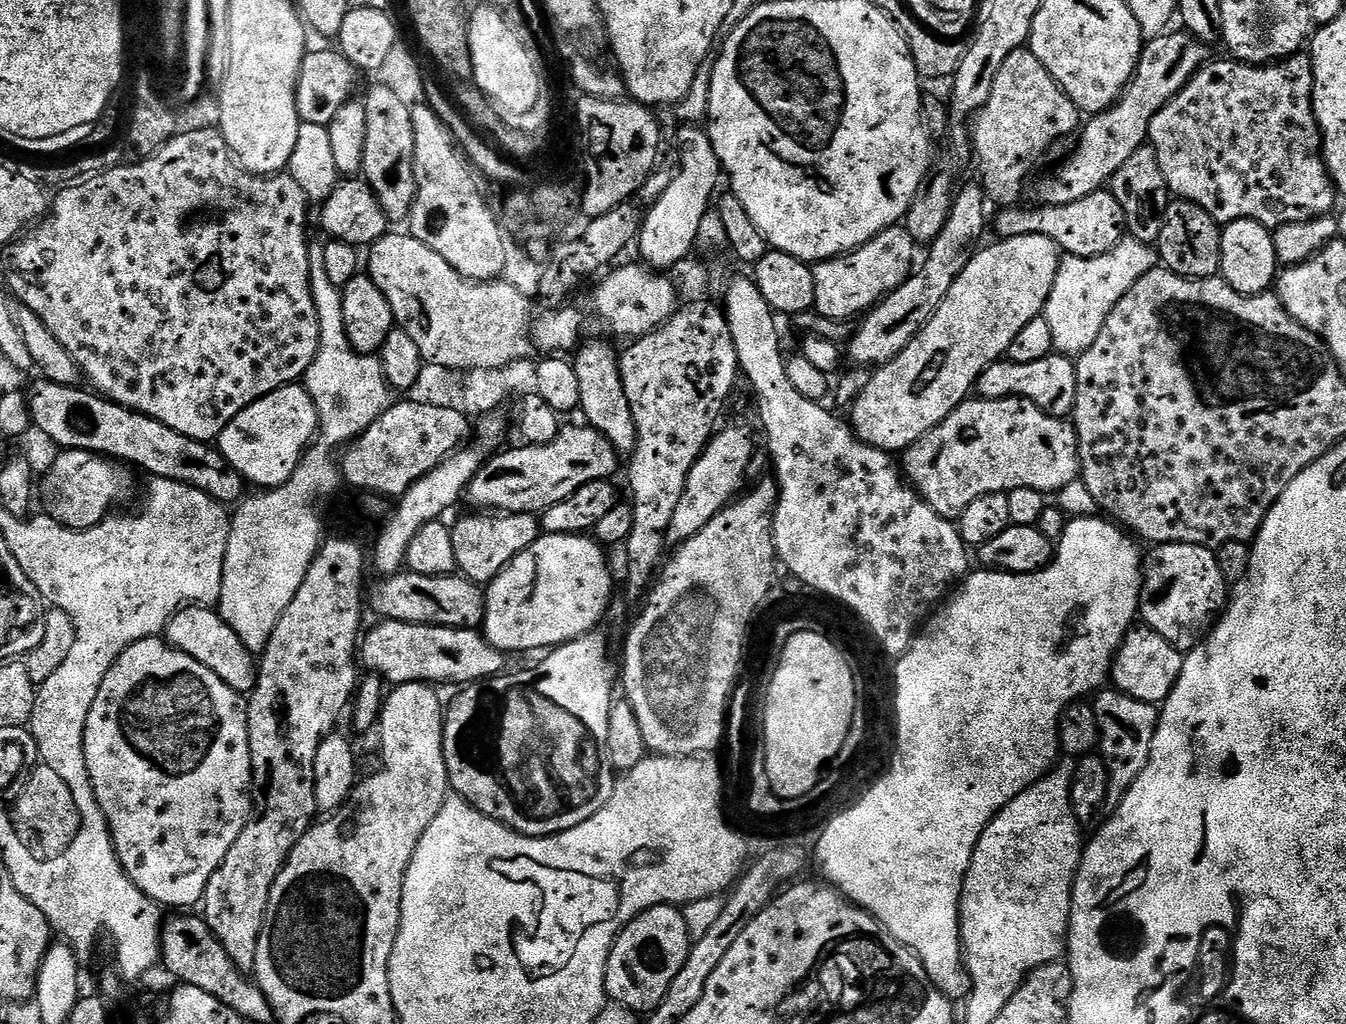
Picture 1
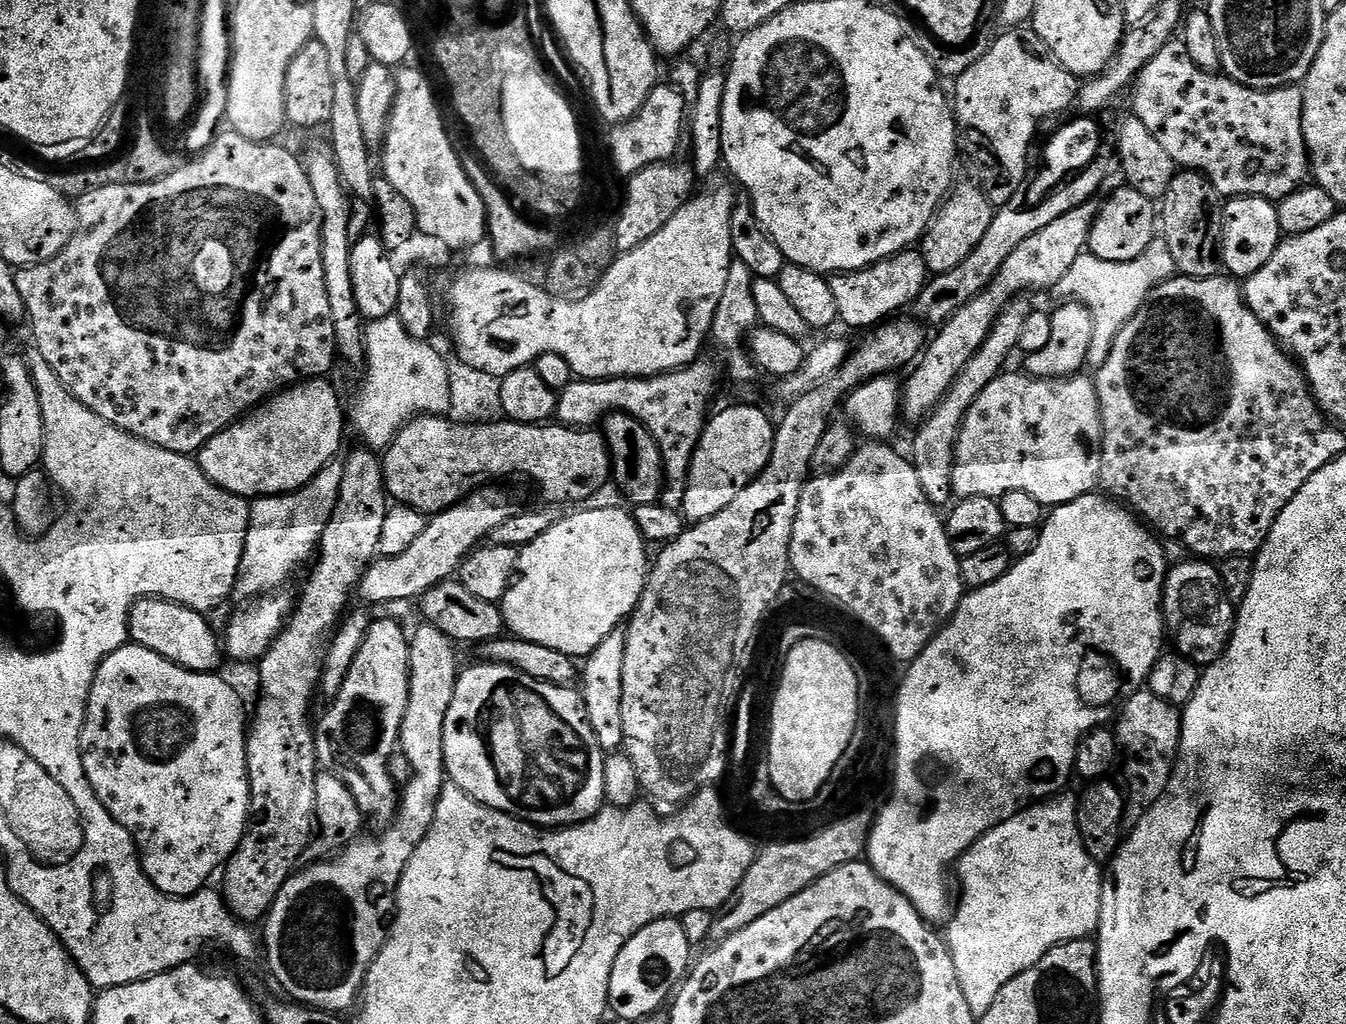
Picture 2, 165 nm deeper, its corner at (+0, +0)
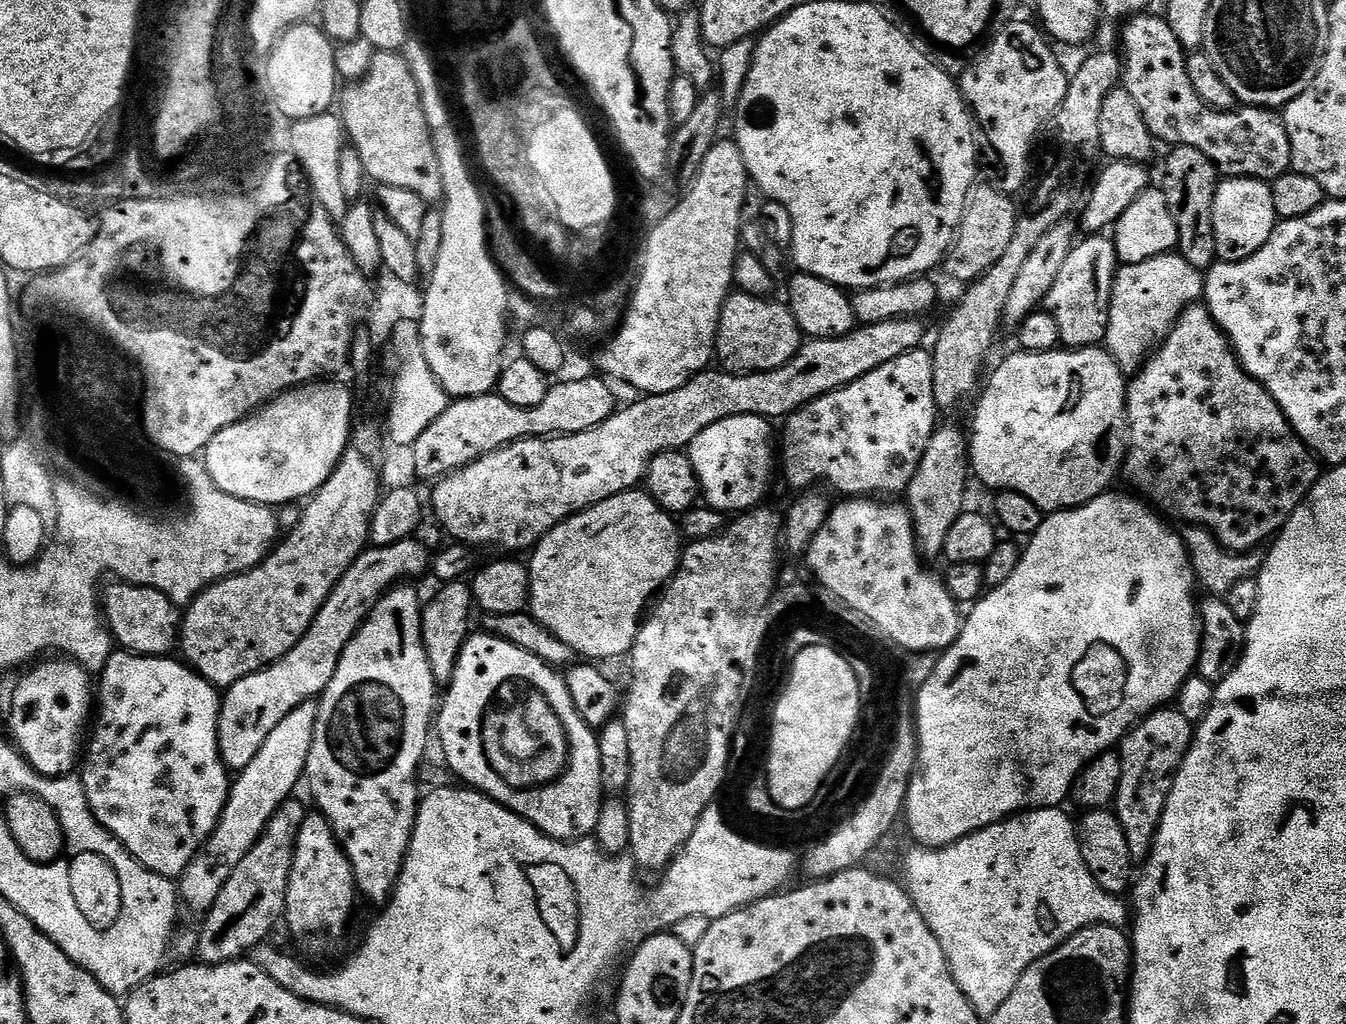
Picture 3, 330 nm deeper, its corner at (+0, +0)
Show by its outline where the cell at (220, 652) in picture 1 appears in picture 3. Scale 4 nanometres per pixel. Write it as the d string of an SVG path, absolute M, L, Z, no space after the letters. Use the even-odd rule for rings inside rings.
M112 582L108 589L102 592L102 615L112 633L115 643L121 649L135 652L138 656L168 656L171 648L178 644L178 637L182 627L182 612L172 599L159 592L157 588L142 588L139 584L125 584Z

